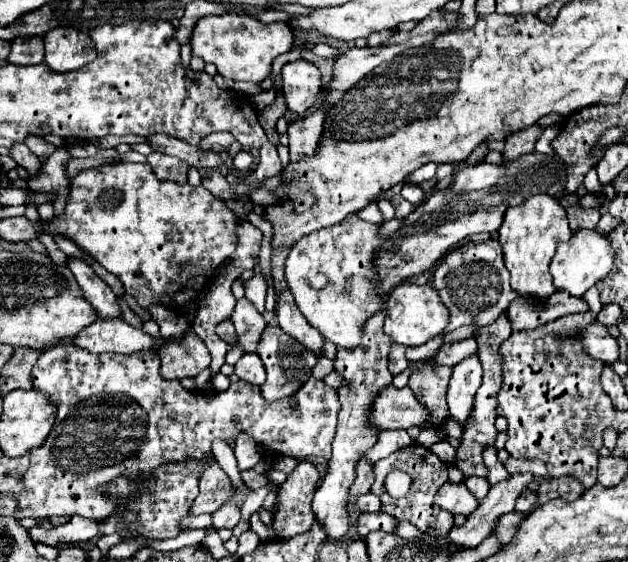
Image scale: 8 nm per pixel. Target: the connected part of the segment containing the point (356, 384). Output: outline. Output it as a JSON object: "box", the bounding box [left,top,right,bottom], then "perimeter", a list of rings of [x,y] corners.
{"box":[312,309,392,541],"perimeter":[[[386,309],[378,311],[374,317],[368,319],[368,323],[364,325],[364,339],[362,339],[360,347],[338,349],[338,357],[334,361],[334,369],[346,379],[346,385],[340,387],[340,391],[338,391],[342,409],[338,415],[338,431],[336,431],[334,443],[332,443],[332,457],[328,461],[328,473],[324,475],[322,485],[316,489],[314,501],[312,501],[312,511],[316,515],[316,521],[326,531],[330,541],[342,539],[350,529],[348,489],[354,483],[354,475],[356,475],[354,467],[356,467],[360,455],[366,453],[370,447],[374,447],[378,441],[378,429],[372,427],[368,421],[370,405],[372,405],[374,397],[378,395],[378,391],[392,383],[392,375],[388,371],[388,351],[390,351],[392,339],[382,329],[384,313],[386,313]]]}

